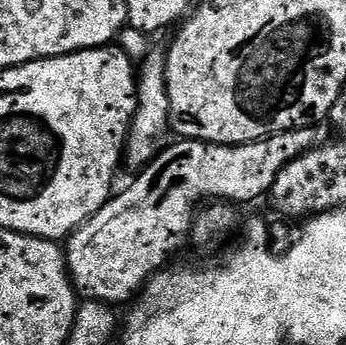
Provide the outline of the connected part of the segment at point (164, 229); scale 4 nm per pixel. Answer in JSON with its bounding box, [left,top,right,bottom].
[62,127,317,304]

